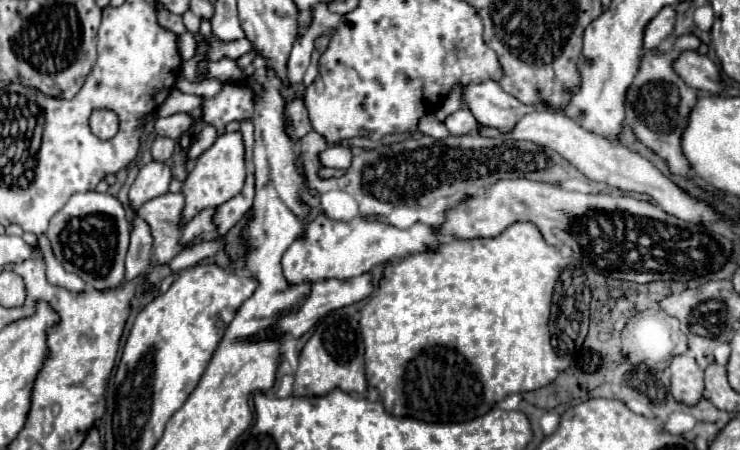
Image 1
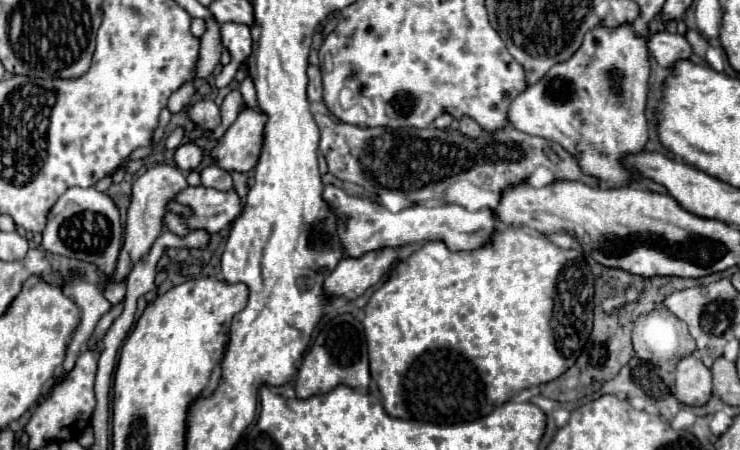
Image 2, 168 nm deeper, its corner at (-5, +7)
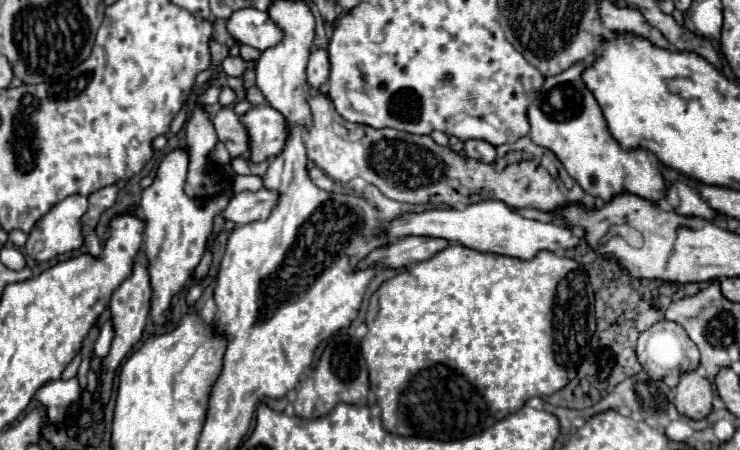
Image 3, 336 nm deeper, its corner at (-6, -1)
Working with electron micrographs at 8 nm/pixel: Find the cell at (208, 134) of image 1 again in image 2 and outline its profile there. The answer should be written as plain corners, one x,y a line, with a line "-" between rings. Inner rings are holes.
232,90
232,92
224,98
224,102
222,102
222,106
220,106
222,122
220,122
220,126
212,132
212,140
220,140
220,138
224,136
224,132
228,130
228,126
236,120
236,116
238,116
240,108
242,108
240,92
238,92
238,90

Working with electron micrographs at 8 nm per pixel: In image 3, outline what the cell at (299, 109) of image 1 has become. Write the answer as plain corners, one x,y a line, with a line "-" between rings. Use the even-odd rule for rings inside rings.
315,48
309,54
309,62
307,62
307,82
319,90
329,76
329,54
325,48

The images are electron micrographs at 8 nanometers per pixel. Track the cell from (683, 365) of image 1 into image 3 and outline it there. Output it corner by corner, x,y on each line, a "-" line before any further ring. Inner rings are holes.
687,372
681,376
681,382
677,384
675,394
675,406
677,412
691,418
701,420
711,412
713,402
713,390
707,378
703,378
697,372

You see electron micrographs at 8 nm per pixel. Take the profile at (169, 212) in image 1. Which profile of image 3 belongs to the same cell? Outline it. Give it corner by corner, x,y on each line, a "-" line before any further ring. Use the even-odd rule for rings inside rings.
261,188
257,192
241,192
231,198
229,206
221,212
223,218
235,224
249,224
255,220
265,220
279,200
279,192

